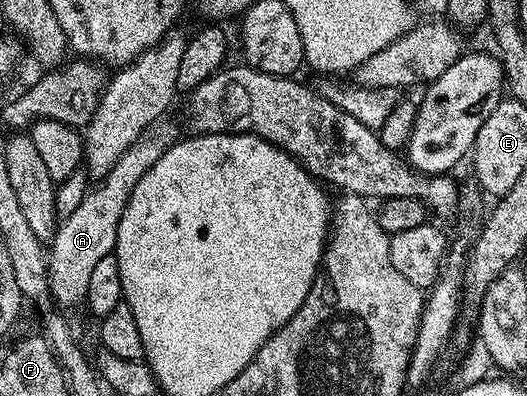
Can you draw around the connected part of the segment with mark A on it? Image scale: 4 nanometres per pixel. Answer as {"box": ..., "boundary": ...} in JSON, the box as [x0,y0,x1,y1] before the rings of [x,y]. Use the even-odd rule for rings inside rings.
{"box":[48,123,175,309],"boundary":[[[166,123],[155,124],[139,140],[132,142],[116,166],[101,179],[99,184],[102,185],[93,187],[80,206],[55,229],[54,239],[48,248],[48,273],[50,294],[59,309],[74,308],[85,301],[93,268],[99,264],[100,258],[113,253],[116,234],[120,230],[120,218],[128,206],[131,190],[138,187],[140,178],[144,178],[144,174],[156,166],[156,162],[175,139],[173,126]]]}

